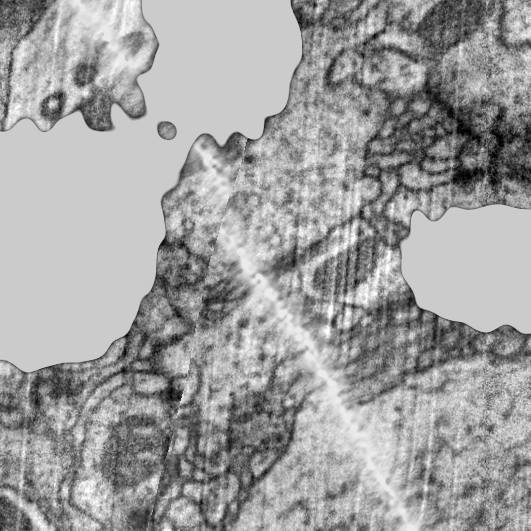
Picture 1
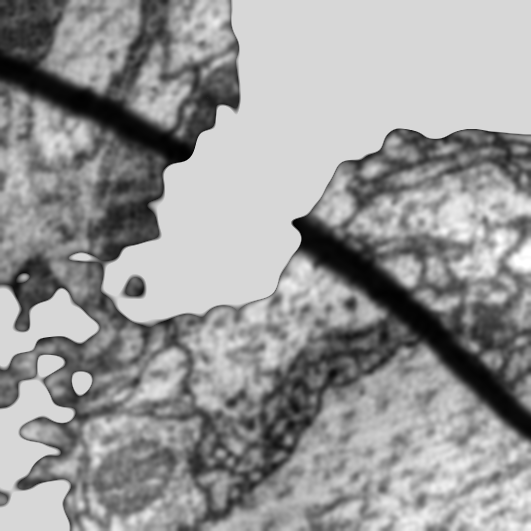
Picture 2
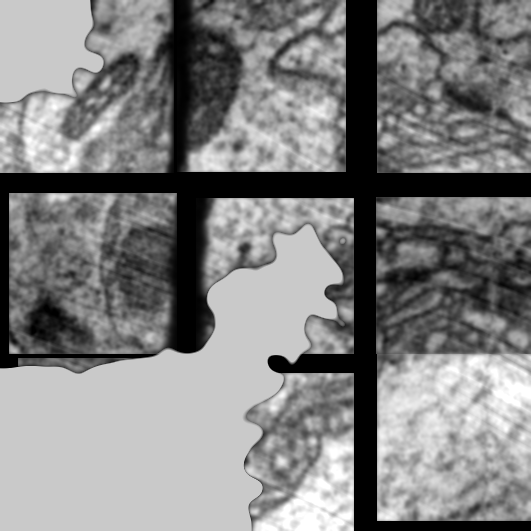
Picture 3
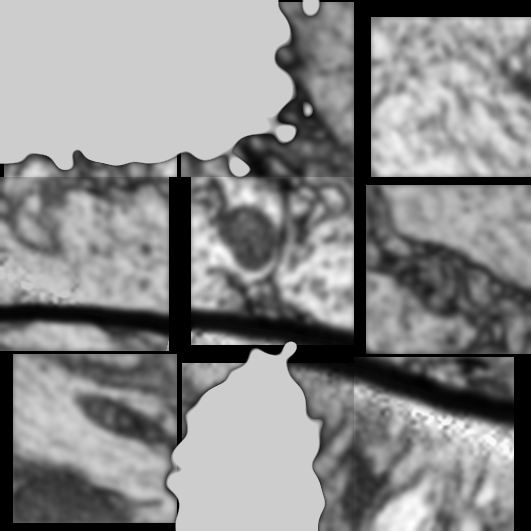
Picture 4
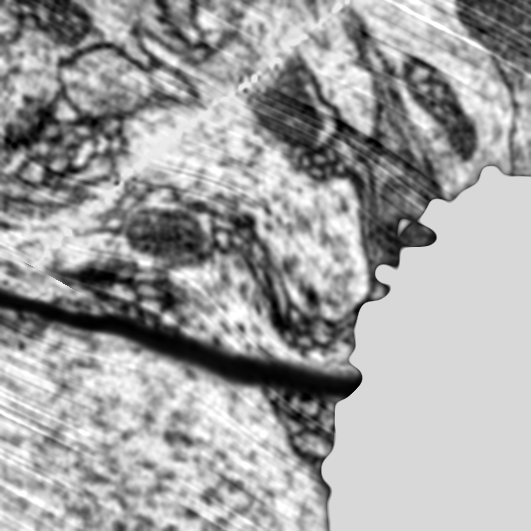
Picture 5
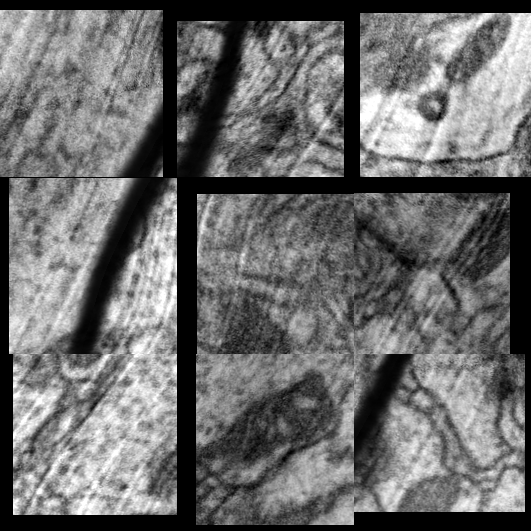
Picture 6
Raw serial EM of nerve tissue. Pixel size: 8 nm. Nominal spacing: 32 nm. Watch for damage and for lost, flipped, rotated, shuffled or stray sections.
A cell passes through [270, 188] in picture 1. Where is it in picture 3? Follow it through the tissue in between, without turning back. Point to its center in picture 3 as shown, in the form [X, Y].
[252, 149]

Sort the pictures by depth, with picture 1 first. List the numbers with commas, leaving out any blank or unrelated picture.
1, 6, 4, 5, 2, 3

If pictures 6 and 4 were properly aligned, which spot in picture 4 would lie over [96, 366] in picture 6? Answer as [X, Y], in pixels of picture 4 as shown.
[247, 273]

